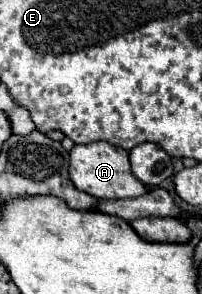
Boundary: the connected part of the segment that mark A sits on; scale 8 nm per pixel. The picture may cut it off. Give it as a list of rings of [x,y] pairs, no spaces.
[[[107,141],[75,145],[71,149],[69,177],[79,191],[85,191],[99,199],[133,199],[133,197],[141,197],[141,195],[149,193],[149,187],[139,183],[139,179],[135,179],[135,175],[131,175],[129,153]]]

